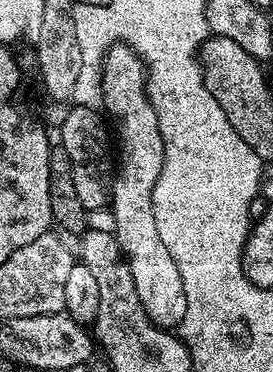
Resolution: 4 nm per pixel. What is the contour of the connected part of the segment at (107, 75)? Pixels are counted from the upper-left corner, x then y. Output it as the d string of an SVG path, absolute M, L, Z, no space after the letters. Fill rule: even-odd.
M121 43L110 46L105 50L102 59L102 80L100 82L100 94L102 93L102 101L106 104L105 112L111 113L114 116L114 121L118 124L118 137L122 140L122 161L120 157L120 168L117 170L114 178L114 195L112 198L112 208L116 217L116 229L114 235L118 239L119 247L122 248L122 255L125 257L127 264L131 269L132 280L136 285L136 292L139 296L142 308L151 318L155 325L159 328L169 331L174 331L181 326L184 319L184 311L186 310L186 296L184 295L184 287L180 279L180 271L176 267L176 263L172 259L172 255L168 255L168 247L164 247L164 243L160 239L160 231L156 231L156 215L154 214L154 188L156 181L160 179L162 168L164 167L164 139L160 135L160 127L158 126L158 116L150 102L150 94L148 92L148 74L145 65L142 64L142 58L138 56L138 52L132 48L131 45L123 45Z

